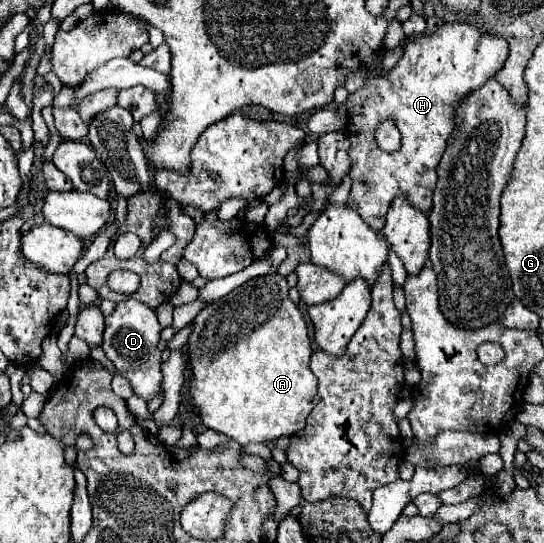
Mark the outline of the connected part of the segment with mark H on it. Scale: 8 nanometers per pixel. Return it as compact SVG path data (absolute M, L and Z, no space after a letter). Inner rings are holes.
M444 23L430 35L408 39L400 61L386 77L372 77L366 87L350 95L346 135L352 139L352 191L346 205L356 209L374 231L384 227L388 205L396 195L406 195L418 209L432 207L436 167L454 129L452 107L500 71L508 47L504 37L488 35L472 23ZM386 119L392 119L402 135L402 147L396 153L384 153L374 137L376 127Z

